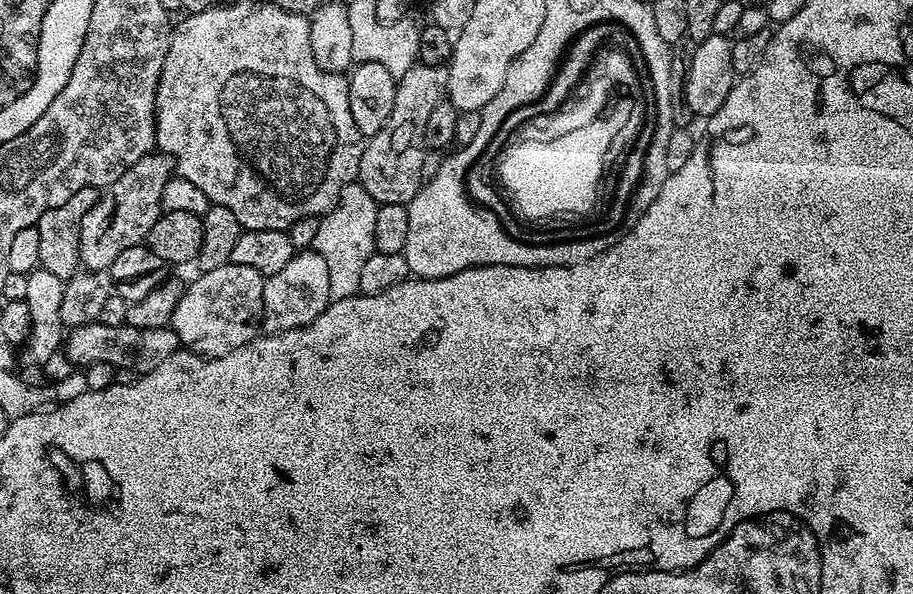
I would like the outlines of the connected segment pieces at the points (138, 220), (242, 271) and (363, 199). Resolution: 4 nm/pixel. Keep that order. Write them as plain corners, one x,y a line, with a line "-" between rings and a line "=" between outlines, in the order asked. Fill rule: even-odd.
156,150
138,158
122,178
108,185
100,201
86,212
79,231
81,265
89,271
107,271
122,251
143,243
163,212
162,194
174,175
172,157
=
226,263
218,270
200,272
197,280
185,287
178,306
174,306
171,327
176,331
181,345
187,351
195,352
198,356
211,358
213,356
225,356
250,341
256,339
262,328
264,307
262,306
262,290
265,277
258,270
250,266
238,266
234,263
=
359,182
347,184
336,205
320,217
312,248
322,254
322,258
326,258
326,266
330,266
330,294
333,300
350,298
360,292
362,268
374,251
374,218
378,218
378,205

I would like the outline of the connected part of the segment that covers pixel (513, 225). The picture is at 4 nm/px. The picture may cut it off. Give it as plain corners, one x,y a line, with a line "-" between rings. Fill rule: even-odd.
650,74
628,78
628,86
634,94
634,104
619,104
616,100
610,114
584,130
572,134
558,132
554,138
540,140
542,128
534,122
522,132
516,132
510,142
510,158
504,166
504,178
514,190
512,198
494,196
484,198
484,202
472,202
470,186
461,186
469,208
491,215
504,236
526,248
591,243
613,235
624,216
626,220
629,215
632,194
644,175
646,146
658,128
656,95
-
604,139
612,143
609,148

